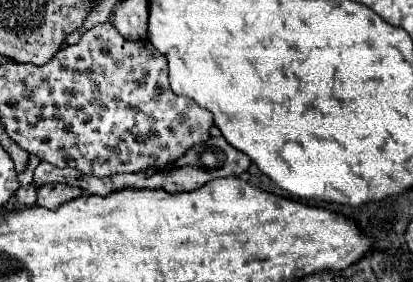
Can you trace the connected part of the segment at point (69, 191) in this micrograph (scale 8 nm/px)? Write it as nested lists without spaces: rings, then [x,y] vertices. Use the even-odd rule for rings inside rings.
[[[45,184],[45,186],[39,186],[39,190],[37,190],[37,206],[55,210],[61,204],[65,204],[65,202],[69,202],[69,200],[81,196],[81,194],[83,194],[83,190],[77,188],[77,186]]]

